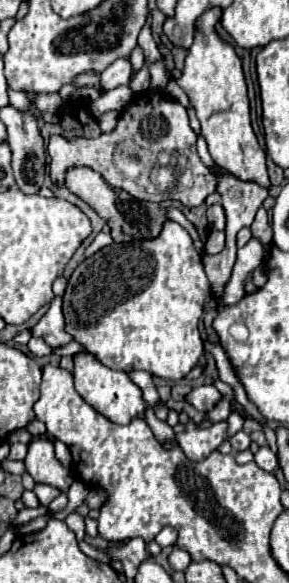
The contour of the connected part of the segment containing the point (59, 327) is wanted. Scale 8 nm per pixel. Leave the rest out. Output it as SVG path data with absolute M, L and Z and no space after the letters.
M53 298L49 312L31 328L31 336L43 338L49 346L61 346L73 340L71 334L65 332L65 322L61 314L61 298Z

